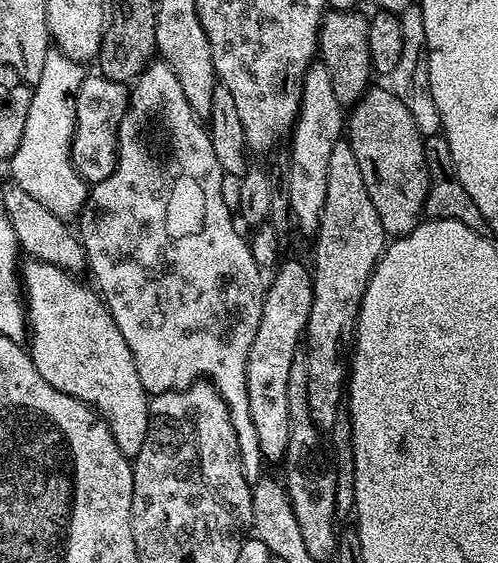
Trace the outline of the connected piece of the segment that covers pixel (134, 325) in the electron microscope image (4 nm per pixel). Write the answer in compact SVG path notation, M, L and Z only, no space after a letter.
M156 59L151 63L147 64L139 77L134 81L128 94L128 106L126 111L122 115L120 120L120 130L116 136L116 148L118 150L116 154L116 166L114 171L106 179L102 179L96 185L91 186L88 202L84 204L84 208L80 210L78 214L78 222L80 221L80 229L78 228L78 236L80 242L84 245L84 253L88 256L87 268L92 269L92 273L96 276L94 280L95 288L98 290L101 297L104 298L105 303L108 305L109 311L112 312L112 318L114 323L118 327L118 331L122 331L122 339L126 339L126 347L130 347L130 355L134 355L134 367L138 367L138 375L142 379L142 387L150 395L158 393L171 393L173 389L184 389L187 385L195 385L197 381L201 379L207 379L211 384L216 386L216 390L222 395L222 399L226 403L226 407L230 411L230 419L232 420L232 426L234 431L238 435L238 451L240 452L240 462L242 463L242 471L244 472L245 479L249 483L255 483L260 480L262 476L262 470L260 465L264 461L262 451L258 447L258 431L254 431L254 419L250 419L250 395L246 395L246 359L250 355L250 343L256 341L256 332L260 326L260 320L262 319L262 311L264 310L264 294L266 292L265 286L260 285L260 276L262 276L262 270L260 266L254 263L254 255L252 254L252 246L246 240L242 234L236 230L237 222L234 220L233 210L228 209L225 201L222 199L222 179L224 177L224 171L222 167L218 165L217 156L214 155L214 149L211 146L211 135L209 130L206 128L205 122L201 118L196 116L195 111L190 107L190 103L186 103L186 95L182 95L182 87L178 84L178 77L174 75L172 68L167 65L164 61Z

